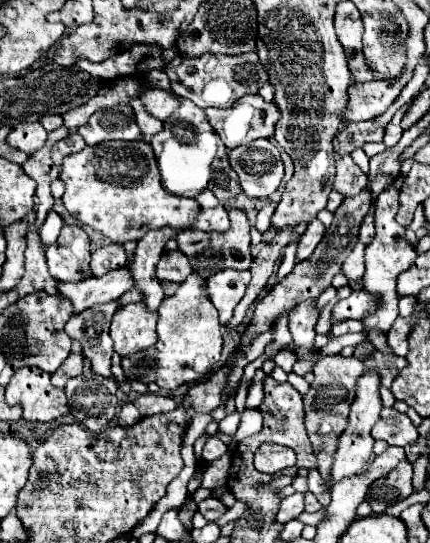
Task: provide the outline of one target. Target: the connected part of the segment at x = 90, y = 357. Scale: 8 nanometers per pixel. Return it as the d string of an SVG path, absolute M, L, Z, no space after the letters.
M108 301L106 305L90 307L78 315L74 315L66 323L66 333L80 341L82 353L90 363L92 371L102 377L112 377L110 373L110 357L112 357L112 339L108 335L112 315L118 309L118 301Z

